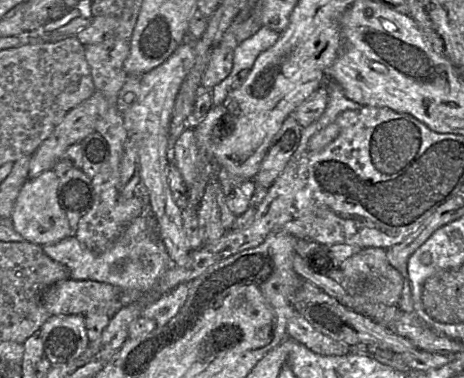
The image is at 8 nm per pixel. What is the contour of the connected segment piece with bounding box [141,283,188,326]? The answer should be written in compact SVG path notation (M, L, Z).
M186 283L180 284L147 304L141 316L154 319L158 326L163 326L178 314L187 296L188 287Z

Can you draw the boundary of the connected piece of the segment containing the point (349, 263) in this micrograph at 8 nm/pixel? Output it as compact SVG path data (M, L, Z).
M366 247L341 265L348 290L372 302L398 305L405 285L404 276L387 258L386 248Z

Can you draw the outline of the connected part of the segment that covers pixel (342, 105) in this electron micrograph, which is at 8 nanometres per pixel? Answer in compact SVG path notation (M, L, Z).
M335 81L325 82L327 89L327 103L323 113L310 126L302 129L297 153L307 152L309 139L319 130L334 123L337 116L345 110L356 110L362 106L344 96L341 86Z

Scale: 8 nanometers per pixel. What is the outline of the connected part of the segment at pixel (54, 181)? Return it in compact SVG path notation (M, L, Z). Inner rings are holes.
M53 170L42 172L36 178L29 178L21 188L9 218L14 230L24 241L40 246L56 243L70 236L70 224L58 199L58 177Z

